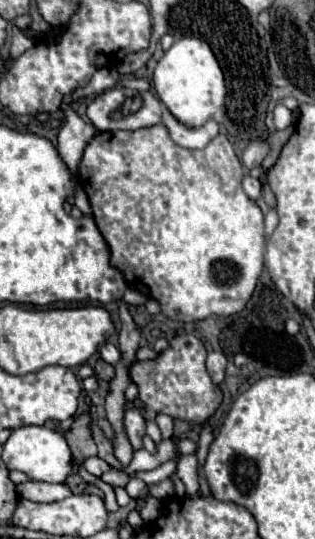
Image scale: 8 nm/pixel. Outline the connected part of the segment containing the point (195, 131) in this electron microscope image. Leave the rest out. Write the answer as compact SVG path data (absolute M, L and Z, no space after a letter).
M167 109L163 111L163 125L167 127L171 139L187 149L201 149L219 133L219 125L213 119L209 119L201 127L185 127L181 121L173 119L173 115Z

